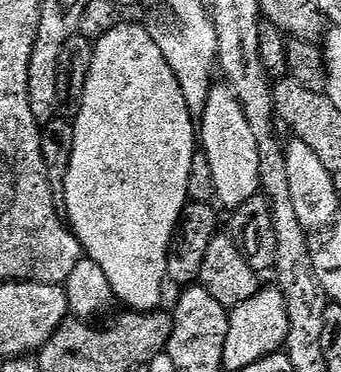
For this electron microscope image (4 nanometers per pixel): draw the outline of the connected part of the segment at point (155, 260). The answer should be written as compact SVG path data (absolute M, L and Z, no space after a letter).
M118 22L107 34L100 36L93 46L91 58L91 70L87 74L85 89L81 95L80 104L76 105L77 120L72 121L73 142L67 152L67 164L69 169L65 172L65 204L63 200L63 212L67 217L68 227L81 243L87 256L99 264L100 269L107 274L107 280L111 284L111 290L118 301L125 303L126 309L135 312L151 312L162 307L161 291L167 285L167 258L169 257L169 243L173 237L173 228L181 217L181 212L187 203L189 190L189 171L195 145L199 136L195 131L195 117L189 113L187 98L183 98L183 90L179 86L179 78L167 66L167 58L163 58L163 50L155 42L152 31L141 24L125 24Z

